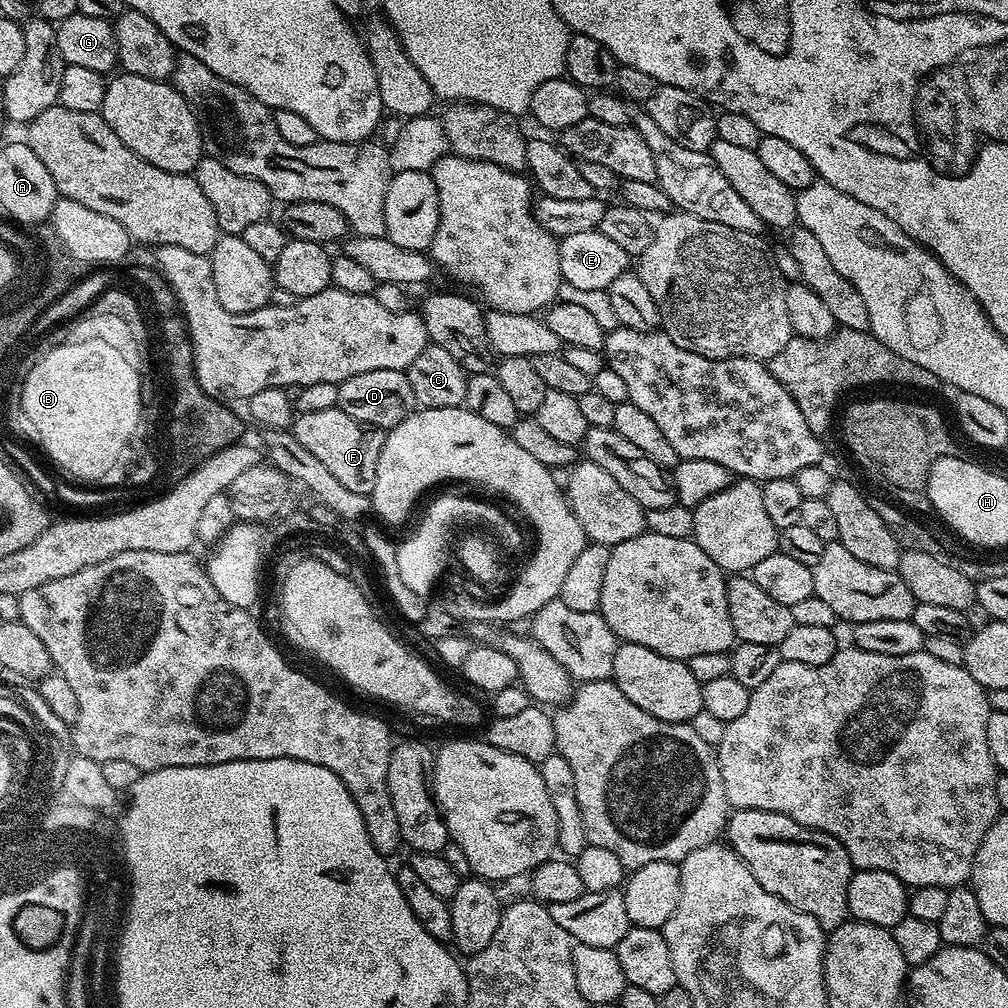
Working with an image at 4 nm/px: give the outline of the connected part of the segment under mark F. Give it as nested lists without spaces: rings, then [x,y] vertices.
[[[338,407],[328,410],[316,410],[313,413],[302,413],[293,419],[290,431],[296,436],[298,442],[302,444],[306,450],[310,450],[322,462],[326,469],[330,470],[338,481],[347,489],[357,494],[371,497],[374,490],[374,478],[378,474],[378,458],[381,456],[382,446],[384,445],[385,429],[375,428],[373,425],[363,424],[356,421],[350,415],[343,412]]]

